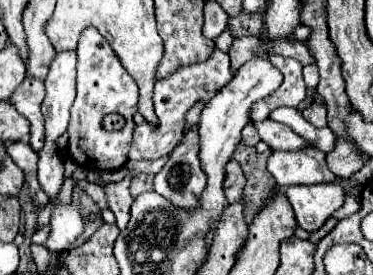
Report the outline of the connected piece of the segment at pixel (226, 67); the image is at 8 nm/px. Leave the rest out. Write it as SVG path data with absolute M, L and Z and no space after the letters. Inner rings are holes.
M215 46L211 56L205 62L181 66L175 72L171 72L169 76L157 80L153 102L155 102L155 112L157 112L157 118L159 118L159 126L157 128L151 128L149 124L135 126L133 140L131 140L131 150L129 150L129 160L155 160L155 158L161 158L161 156L169 154L175 148L175 144L181 142L181 138L183 138L187 112L197 102L209 102L217 94L217 90L221 90L231 78L233 78L233 72L231 72L229 56Z

